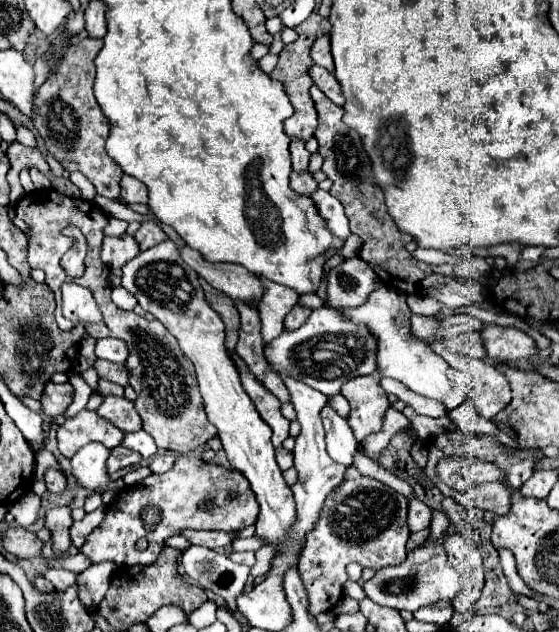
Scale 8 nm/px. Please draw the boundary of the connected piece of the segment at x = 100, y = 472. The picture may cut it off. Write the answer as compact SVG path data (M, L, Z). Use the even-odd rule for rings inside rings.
M91 442L91 444L83 446L71 458L71 466L73 466L73 474L75 474L77 482L83 484L87 490L101 488L101 492L111 490L111 488L121 488L123 482L109 480L109 474L105 468L107 456L109 456L109 450L105 446L101 446L99 442Z

